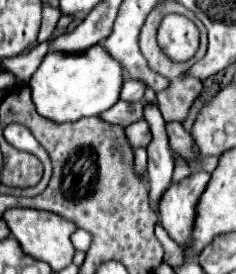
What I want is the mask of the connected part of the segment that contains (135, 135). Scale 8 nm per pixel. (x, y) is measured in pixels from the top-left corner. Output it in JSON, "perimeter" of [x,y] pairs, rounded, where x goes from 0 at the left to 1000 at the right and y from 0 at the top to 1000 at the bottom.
{"perimeter":[[[585,438],[585,445],[568,445],[559,460],[534,460],[525,489],[534,489],[534,504],[542,504],[542,518],[551,518],[559,540],[627,533],[627,518],[636,518],[636,504],[644,504],[644,496],[636,496],[636,474],[627,474],[627,453],[619,453],[610,438]]]}

